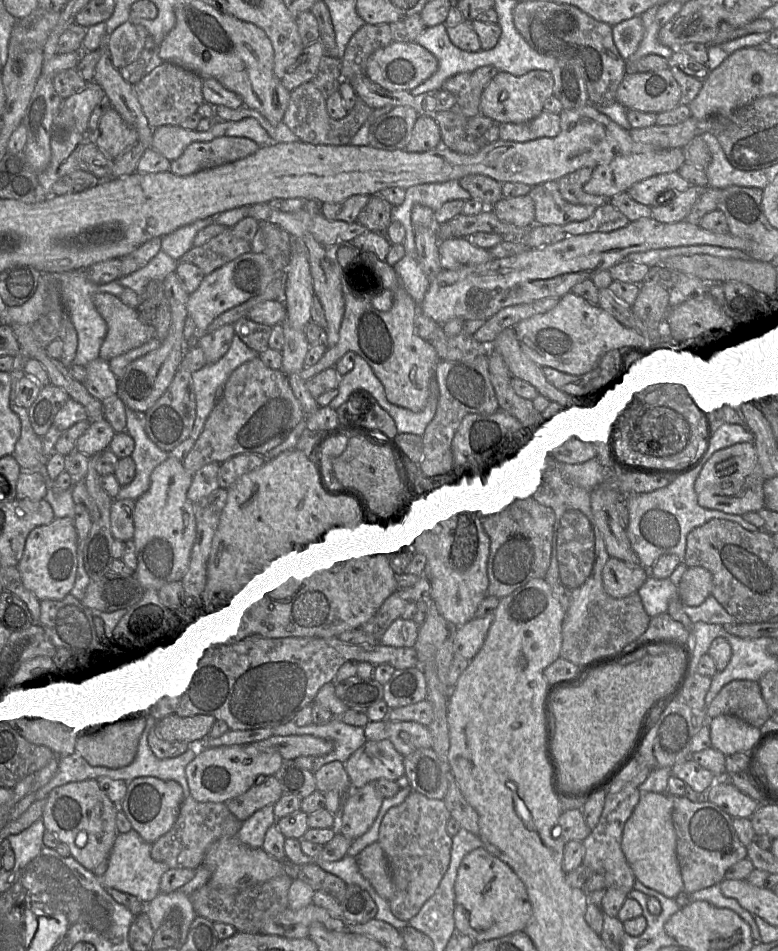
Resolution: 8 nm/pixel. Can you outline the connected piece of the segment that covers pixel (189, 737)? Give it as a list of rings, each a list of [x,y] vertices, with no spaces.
[[[169,714],[159,721],[157,734],[167,741],[200,741],[209,736],[217,719],[209,714],[179,716]]]

